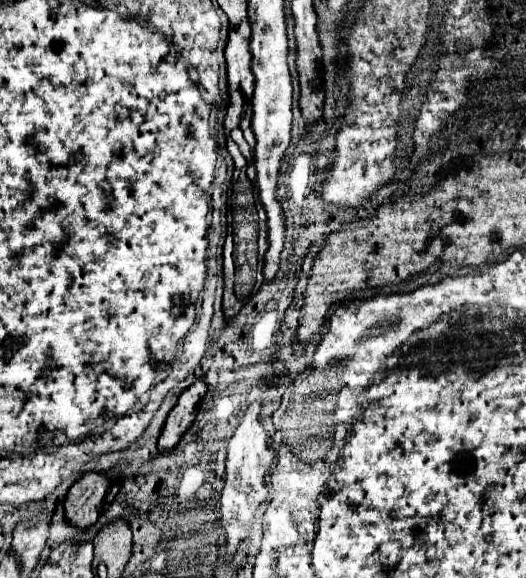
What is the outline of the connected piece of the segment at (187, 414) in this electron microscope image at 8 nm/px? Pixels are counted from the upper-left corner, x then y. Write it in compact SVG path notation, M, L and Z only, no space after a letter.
M200 376L196 378L196 382L192 386L188 386L176 406L172 408L172 412L168 414L168 420L164 424L164 430L160 434L160 440L158 440L158 450L160 452L166 452L170 448L174 448L180 440L180 436L192 426L194 418L196 418L196 412L198 412L198 402L202 400L202 396L206 394L208 390L208 384L206 384L206 378Z

